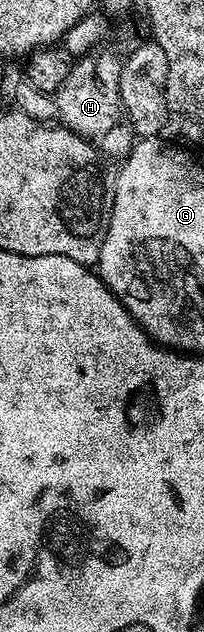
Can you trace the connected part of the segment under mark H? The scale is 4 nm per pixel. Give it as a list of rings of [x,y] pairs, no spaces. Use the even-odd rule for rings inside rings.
[[[97,49],[79,56],[53,98],[56,117],[61,124],[93,142],[103,156],[121,158],[129,153],[134,142],[134,132],[120,99],[121,60],[104,50]]]

